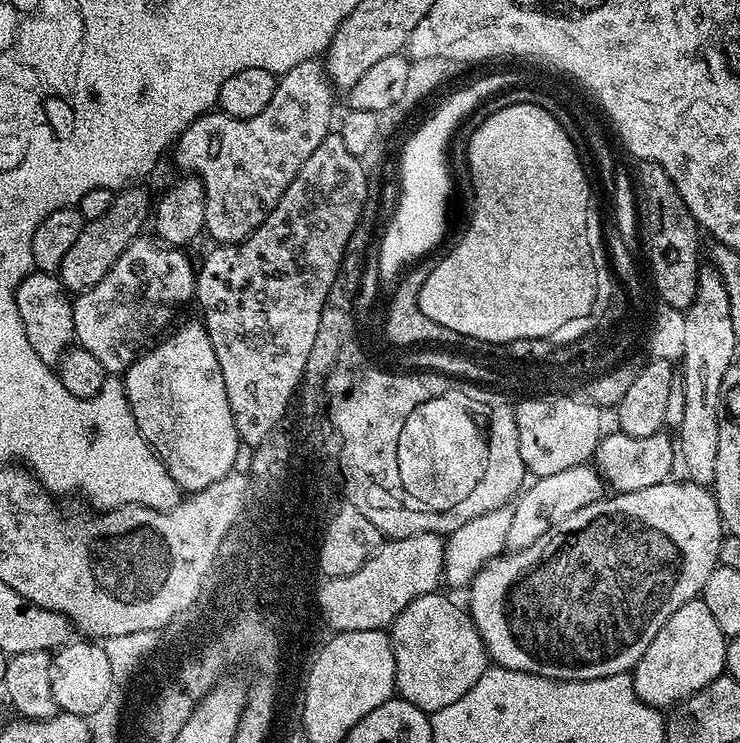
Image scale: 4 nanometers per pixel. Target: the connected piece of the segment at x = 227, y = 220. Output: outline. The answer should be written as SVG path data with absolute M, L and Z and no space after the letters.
M319 59L298 62L298 66L277 79L274 98L270 98L270 106L266 106L262 114L254 114L254 118L243 120L212 110L180 133L174 144L176 164L185 168L185 173L195 174L203 182L206 232L216 239L217 245L236 244L239 240L245 240L254 234L254 230L258 230L258 226L262 226L262 222L266 222L274 206L278 206L282 194L286 194L286 186L290 186L290 182L294 182L302 170L306 158L310 158L310 154L314 154L314 150L318 150L318 146L322 146L322 142L333 131L332 92L334 85Z

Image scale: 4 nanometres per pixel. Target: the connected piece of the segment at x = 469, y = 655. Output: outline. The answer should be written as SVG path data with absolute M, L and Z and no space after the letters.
M437 590L414 598L390 625L399 699L429 714L458 702L490 666L484 640L472 625L469 613L442 593Z

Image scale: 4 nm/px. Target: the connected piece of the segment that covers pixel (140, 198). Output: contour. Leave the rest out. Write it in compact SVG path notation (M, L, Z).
M140 186L119 189L113 195L110 210L106 210L102 218L87 221L82 234L78 234L78 239L74 241L74 246L70 246L66 258L62 258L58 277L69 293L79 294L93 288L106 276L110 266L118 262L118 258L132 245L132 241L143 233L140 231L143 230L144 223L147 220L149 223L154 212L154 196L152 198L146 189L136 187Z

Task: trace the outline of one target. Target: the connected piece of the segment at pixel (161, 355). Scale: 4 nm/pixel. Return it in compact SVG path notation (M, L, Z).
M199 319L188 320L177 332L171 332L163 337L165 340L161 344L153 343L147 351L137 356L127 372L123 373L122 379L134 422L144 436L144 441L163 460L177 486L191 494L201 492L237 467L236 455L242 449L242 441L234 426L230 402L226 398L222 370L203 323Z

